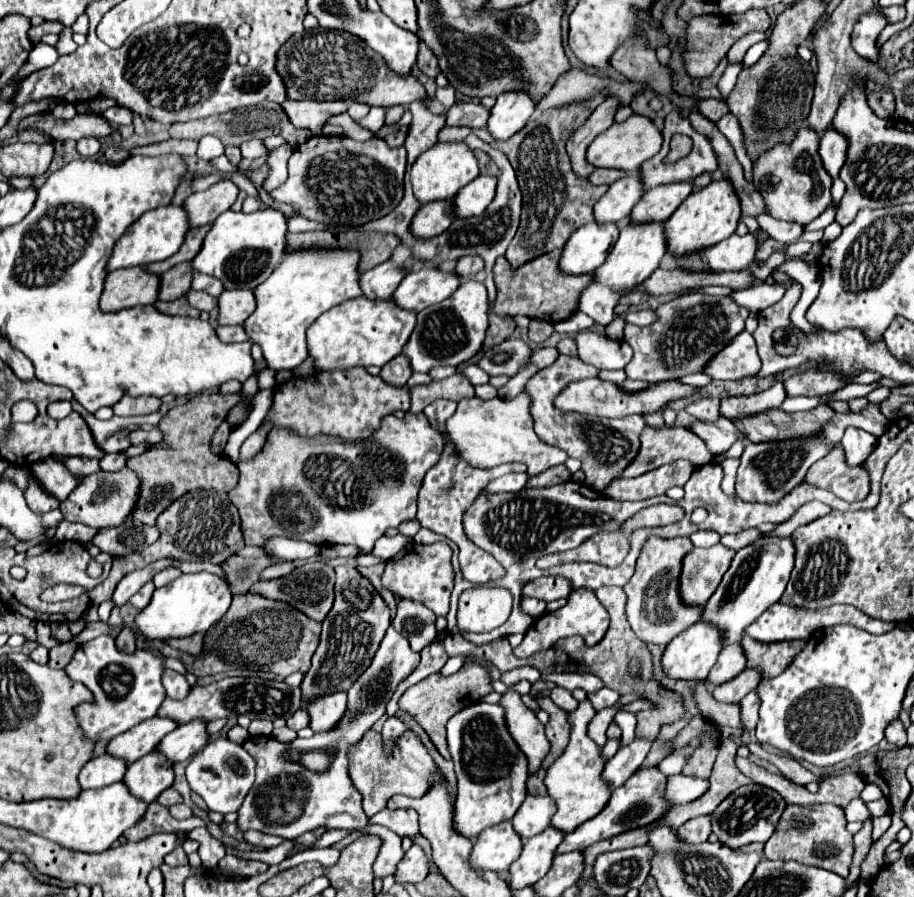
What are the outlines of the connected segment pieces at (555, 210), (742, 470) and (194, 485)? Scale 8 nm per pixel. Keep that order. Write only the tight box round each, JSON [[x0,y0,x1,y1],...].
[[439,94,607,268],[736,404,889,504],[127,392,239,526]]

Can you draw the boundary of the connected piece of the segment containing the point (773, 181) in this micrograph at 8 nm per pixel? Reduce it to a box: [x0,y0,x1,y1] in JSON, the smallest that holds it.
[753,128,831,226]

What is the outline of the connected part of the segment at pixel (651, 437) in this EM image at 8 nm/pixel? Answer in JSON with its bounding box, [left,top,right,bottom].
[621,426,713,478]

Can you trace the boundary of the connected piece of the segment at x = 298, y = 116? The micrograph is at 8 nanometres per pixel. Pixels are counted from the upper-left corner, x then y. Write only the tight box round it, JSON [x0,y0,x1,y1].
[283,100,349,134]

